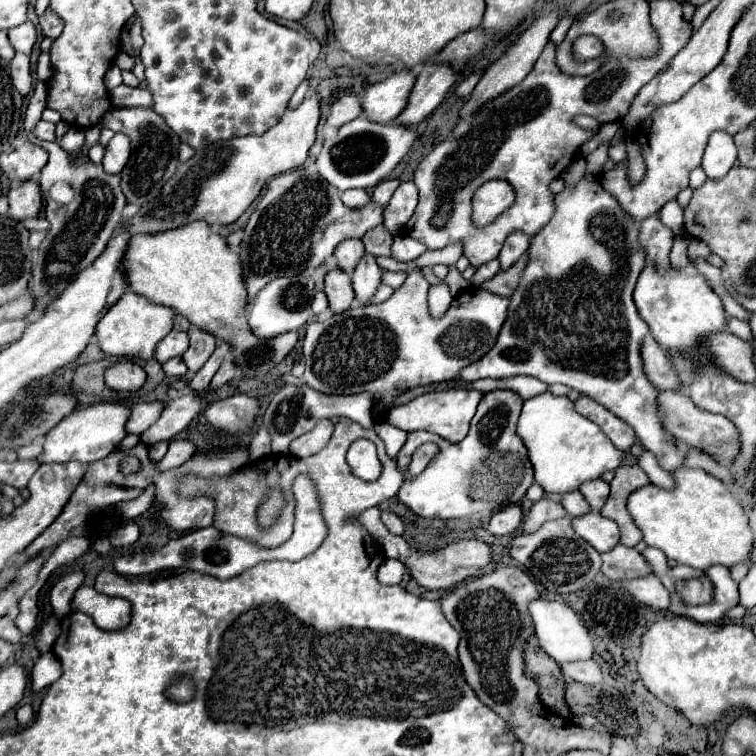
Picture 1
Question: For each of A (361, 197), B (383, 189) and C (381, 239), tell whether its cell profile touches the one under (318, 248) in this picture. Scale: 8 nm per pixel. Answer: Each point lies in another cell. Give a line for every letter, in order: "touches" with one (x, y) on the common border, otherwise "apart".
A: touches (352, 208)
B: touches (378, 202)
C: touches (372, 228)

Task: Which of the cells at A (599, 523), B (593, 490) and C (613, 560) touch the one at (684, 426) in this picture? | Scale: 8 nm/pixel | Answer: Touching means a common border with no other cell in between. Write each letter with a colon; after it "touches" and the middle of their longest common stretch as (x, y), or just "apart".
A: apart
B: apart
C: apart

